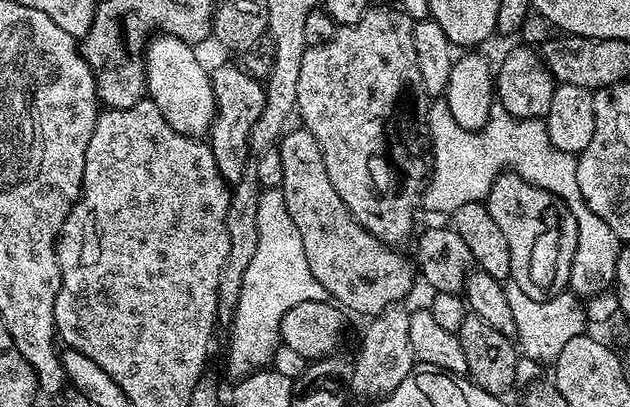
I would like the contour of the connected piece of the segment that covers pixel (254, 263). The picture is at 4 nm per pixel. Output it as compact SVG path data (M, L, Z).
M279 189L263 190L258 199L258 245L254 259L250 259L250 267L246 267L242 295L230 322L232 334L228 337L228 373L232 376L231 380L242 381L249 373L261 372L273 360L276 348L281 344L280 320L290 307L298 303L323 301L325 297L322 283L314 279L314 271L310 271L310 263L306 263L306 247L302 247L302 235L298 235L298 227L294 227L294 219L290 219L290 211L286 211L283 193Z

